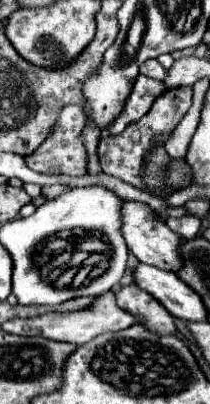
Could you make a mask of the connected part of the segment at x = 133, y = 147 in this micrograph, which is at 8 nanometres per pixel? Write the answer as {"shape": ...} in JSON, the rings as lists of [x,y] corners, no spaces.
{"shape":[[[192,87],[166,89],[160,97],[156,97],[152,109],[140,121],[128,125],[128,129],[124,129],[120,135],[108,135],[100,141],[98,155],[100,155],[102,171],[118,177],[142,191],[150,191],[150,189],[146,189],[146,185],[142,185],[142,161],[146,161],[146,153],[150,153],[150,149],[160,147],[154,139],[158,135],[166,135],[166,133],[174,131],[174,127],[186,115],[190,105],[192,105]]]}

